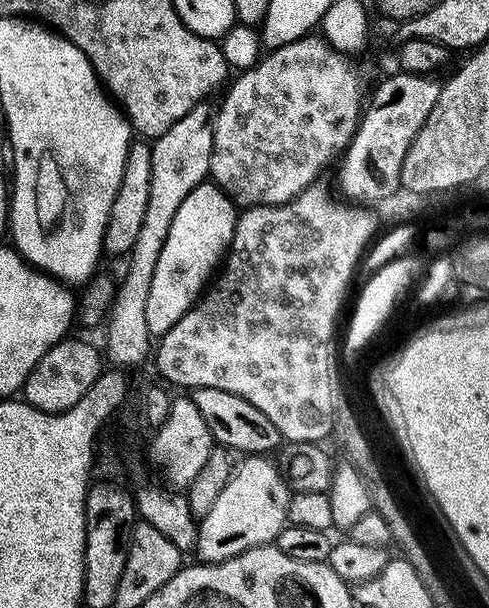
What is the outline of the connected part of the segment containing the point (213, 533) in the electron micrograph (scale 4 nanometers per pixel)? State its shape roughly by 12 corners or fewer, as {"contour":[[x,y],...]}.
{"contour":[[245,457],[200,516],[198,560],[272,544],[278,464]]}

